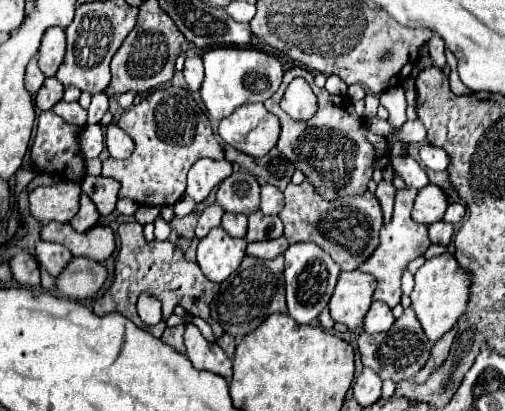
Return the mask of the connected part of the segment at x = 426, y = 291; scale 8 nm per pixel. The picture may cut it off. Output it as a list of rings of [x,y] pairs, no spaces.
[[[446,252],[442,256],[426,260],[426,264],[414,274],[414,280],[416,280],[416,286],[414,286],[412,294],[410,294],[412,308],[414,308],[418,320],[420,320],[422,328],[424,328],[428,340],[436,342],[464,314],[466,302],[468,302],[468,292],[470,292],[470,288],[468,288],[470,276],[458,268],[458,262],[456,262],[454,254]]]

